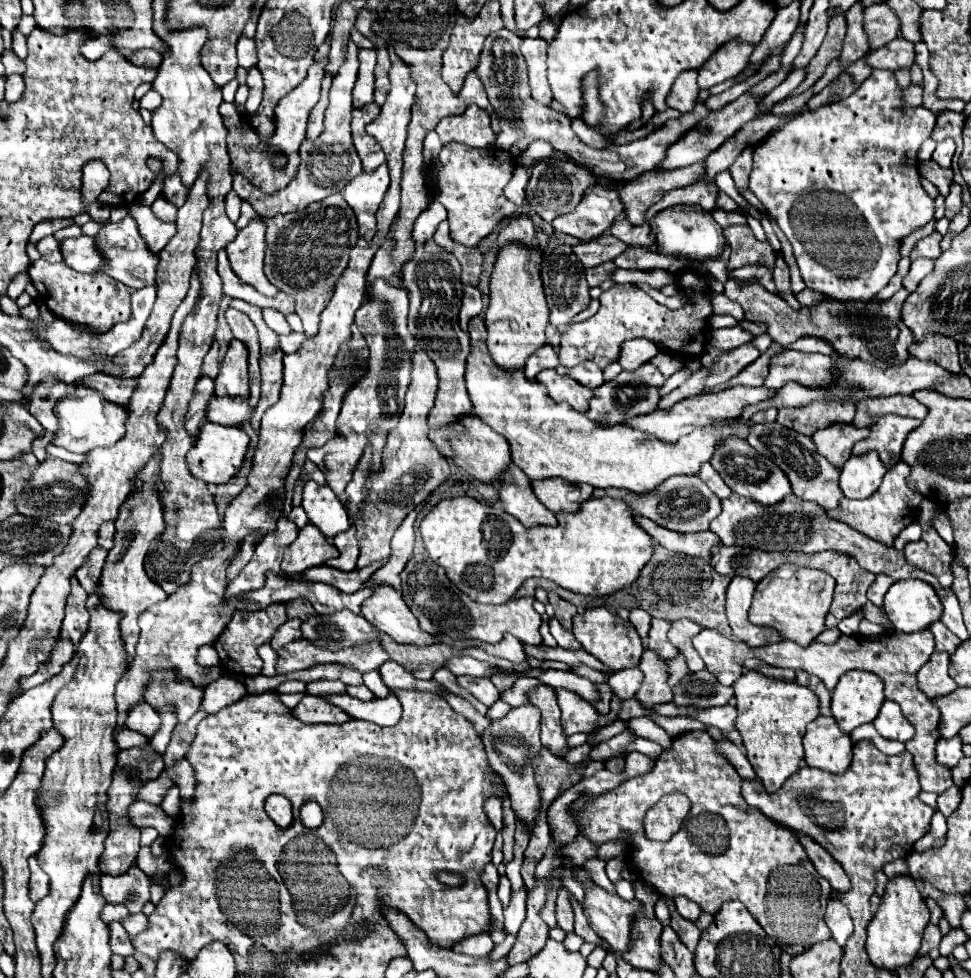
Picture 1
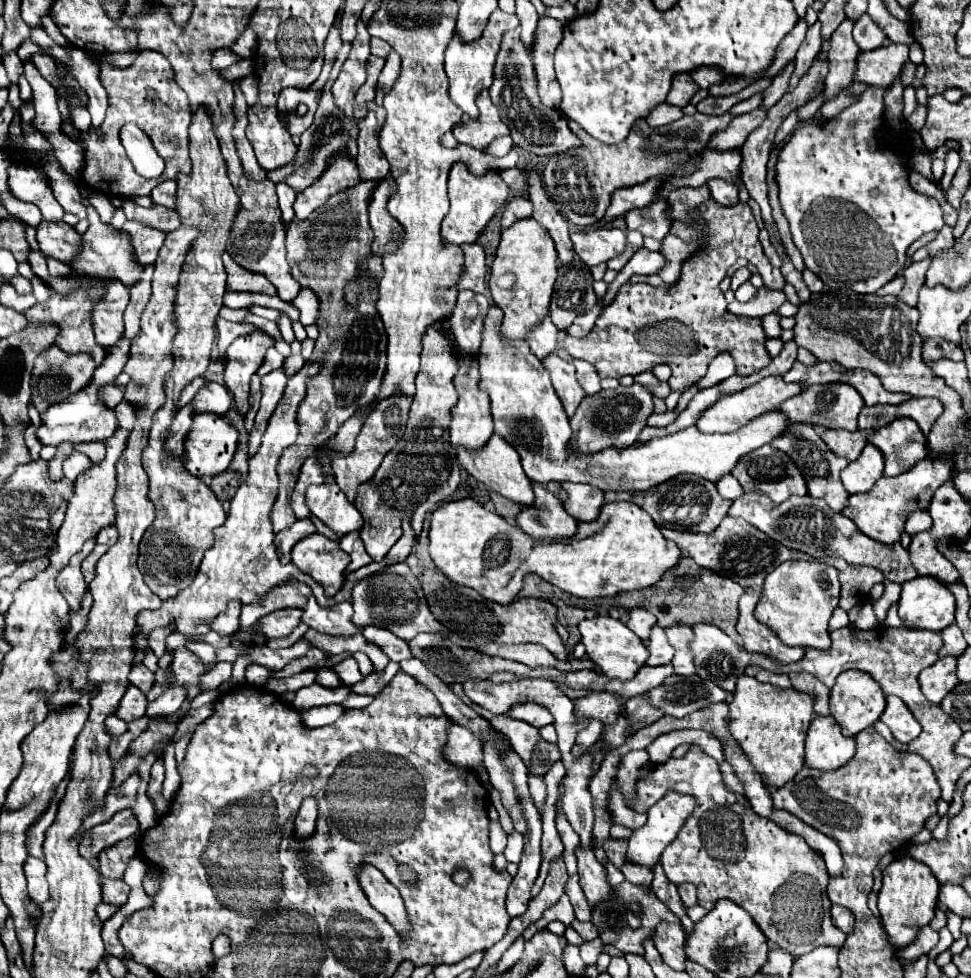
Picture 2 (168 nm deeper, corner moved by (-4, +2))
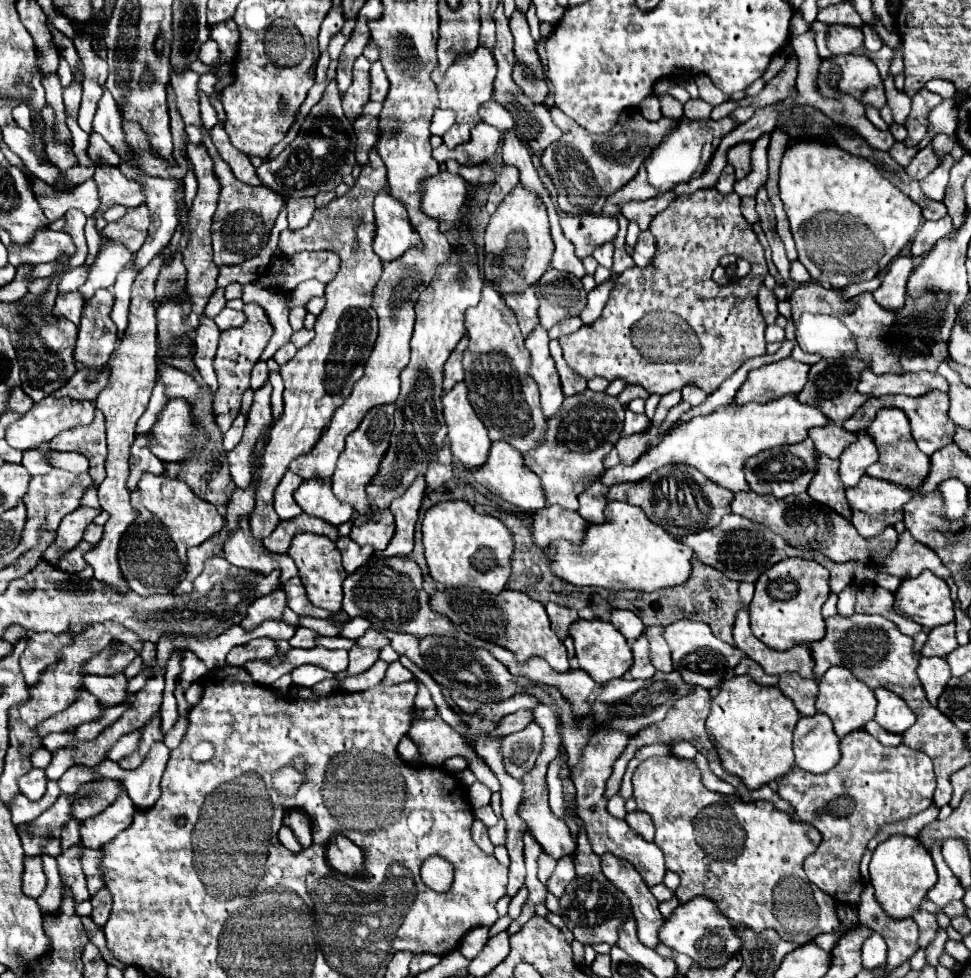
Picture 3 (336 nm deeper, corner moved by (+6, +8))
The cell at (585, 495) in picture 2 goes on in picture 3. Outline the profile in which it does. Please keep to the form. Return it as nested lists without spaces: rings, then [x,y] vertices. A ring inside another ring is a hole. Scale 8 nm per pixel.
[[[590,482],[586,484],[584,492],[578,496],[580,508],[578,514],[590,522],[590,524],[598,524],[600,520],[604,520],[604,506],[606,506],[606,498],[604,494],[608,492],[608,488],[604,488],[600,482]]]

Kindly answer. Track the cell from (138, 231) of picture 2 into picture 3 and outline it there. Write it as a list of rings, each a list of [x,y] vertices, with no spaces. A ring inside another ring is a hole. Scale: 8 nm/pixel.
[[[104,240],[94,264],[88,270],[86,282],[78,288],[84,296],[84,302],[88,302],[98,288],[110,288],[130,260],[132,252],[124,244],[116,240]]]

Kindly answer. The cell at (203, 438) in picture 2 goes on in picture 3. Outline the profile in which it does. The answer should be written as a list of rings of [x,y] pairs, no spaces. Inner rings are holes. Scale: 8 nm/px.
[[[170,400],[150,432],[152,452],[164,462],[184,462],[190,456],[198,456],[210,442],[186,400]]]

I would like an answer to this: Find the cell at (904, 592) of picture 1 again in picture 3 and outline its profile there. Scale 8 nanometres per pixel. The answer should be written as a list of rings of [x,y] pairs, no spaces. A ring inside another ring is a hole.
[[[924,570],[916,578],[902,580],[894,598],[894,612],[918,622],[924,632],[930,632],[940,624],[954,622],[950,588],[930,570]]]

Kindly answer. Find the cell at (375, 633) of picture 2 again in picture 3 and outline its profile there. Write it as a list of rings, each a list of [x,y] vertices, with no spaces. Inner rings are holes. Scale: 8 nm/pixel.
[[[380,630],[380,632],[390,640],[390,646],[392,646],[398,654],[408,656],[414,664],[420,664],[420,668],[424,668],[424,660],[422,660],[420,650],[418,650],[418,638],[414,638],[414,636],[410,636],[410,634],[390,632],[390,630]]]

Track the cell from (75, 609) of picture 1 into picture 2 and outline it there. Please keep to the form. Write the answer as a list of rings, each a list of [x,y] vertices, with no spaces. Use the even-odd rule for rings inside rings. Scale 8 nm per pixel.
[[[96,536],[90,538],[90,542],[86,542],[86,546],[78,554],[74,554],[70,558],[68,566],[58,574],[58,588],[66,596],[70,608],[74,612],[80,610],[80,600],[86,592],[86,582],[84,582],[82,572],[80,572],[80,562],[94,550],[94,546],[96,546]]]

